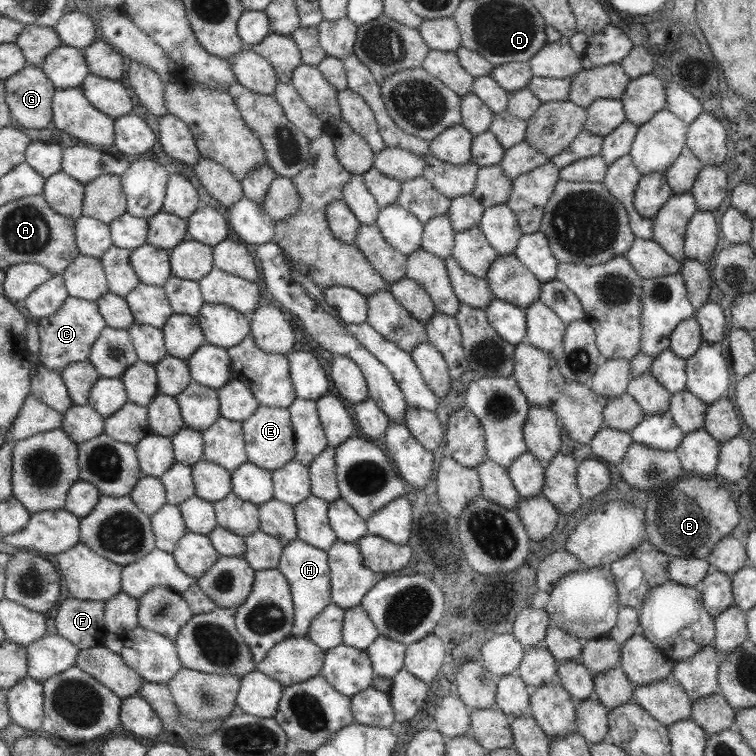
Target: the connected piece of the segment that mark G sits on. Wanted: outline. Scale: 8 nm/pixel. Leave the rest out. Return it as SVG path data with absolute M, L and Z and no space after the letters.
M29 64L6 82L6 101L16 121L26 128L51 128L54 122L52 102L57 87L42 67Z

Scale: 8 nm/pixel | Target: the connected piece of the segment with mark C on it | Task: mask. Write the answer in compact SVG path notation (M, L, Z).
M73 296L65 301L55 315L39 319L37 323L40 339L39 365L45 365L59 373L62 373L72 362L89 361L93 345L108 326L97 301Z

